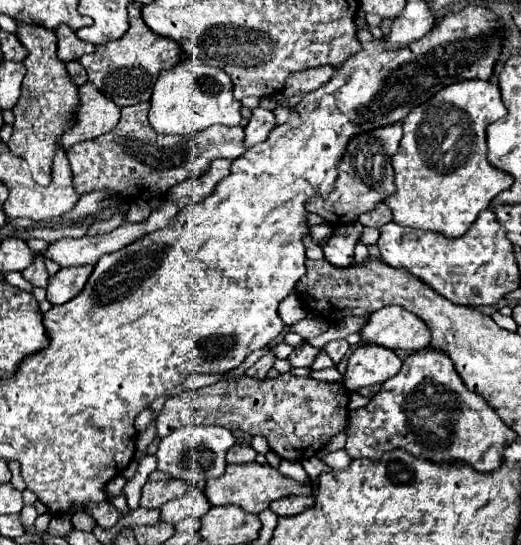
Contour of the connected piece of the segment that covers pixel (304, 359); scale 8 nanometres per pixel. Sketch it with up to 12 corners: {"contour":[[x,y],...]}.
{"contour":[[303,342],[291,352],[293,368],[311,366],[319,348]]}

